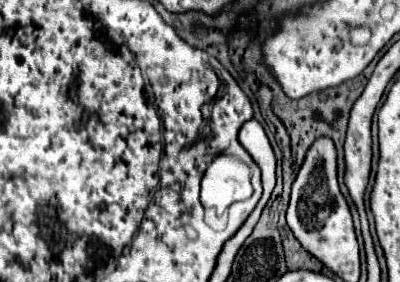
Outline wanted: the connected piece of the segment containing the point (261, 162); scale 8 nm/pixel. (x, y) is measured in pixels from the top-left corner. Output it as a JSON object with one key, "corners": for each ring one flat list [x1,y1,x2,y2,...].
{"corners":[[251,119,247,121,241,131,239,131,239,143,245,147,245,151,255,159,255,163,261,167,261,179,263,179,263,197,261,201,257,203,255,211,247,217,247,221,243,223,243,227,239,231,245,229,245,239,251,235,253,227,257,225,259,221,259,215,261,215,261,207,267,205,271,193,273,193,273,187,275,187,275,153,271,149,271,143,263,131,263,127,259,125,257,119]]}

